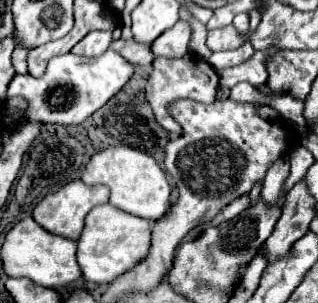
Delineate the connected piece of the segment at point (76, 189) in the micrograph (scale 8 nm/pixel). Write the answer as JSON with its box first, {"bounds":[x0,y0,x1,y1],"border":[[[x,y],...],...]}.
{"bounds":[32,181,110,239],"border":[[[72,181],[64,187],[60,187],[56,193],[52,195],[46,195],[34,209],[32,217],[38,225],[42,225],[44,229],[48,229],[50,233],[56,233],[60,237],[66,237],[66,239],[78,239],[82,229],[84,229],[84,219],[88,215],[88,211],[92,211],[92,207],[96,205],[102,205],[102,203],[108,203],[108,197],[110,197],[110,191],[108,187],[90,187],[82,181]]]}

